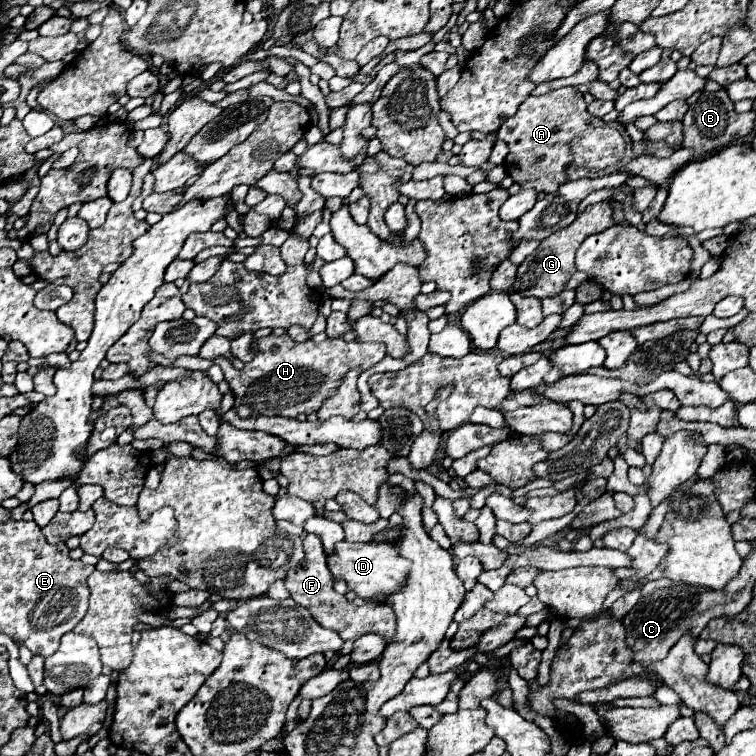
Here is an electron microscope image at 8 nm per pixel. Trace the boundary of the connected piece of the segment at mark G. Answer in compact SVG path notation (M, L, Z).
M608 200L592 204L582 214L578 214L578 218L568 228L562 228L562 230L554 232L552 236L544 238L540 242L540 246L518 266L518 274L516 274L512 292L518 292L520 296L536 296L536 298L548 298L548 296L560 294L564 290L564 284L576 272L576 266L574 266L576 250L590 234L598 234L598 232L604 232L606 228L610 228L614 224L612 214L614 214L614 210Z

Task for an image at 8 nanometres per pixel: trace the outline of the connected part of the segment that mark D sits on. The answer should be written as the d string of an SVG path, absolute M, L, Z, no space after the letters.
M344 540L334 546L334 552L326 556L326 562L332 572L334 582L344 580L346 586L360 598L370 598L376 592L384 592L384 594L396 592L404 584L406 574L410 570L410 560L402 558L398 550L388 542L386 544L374 544L374 542L350 544Z

